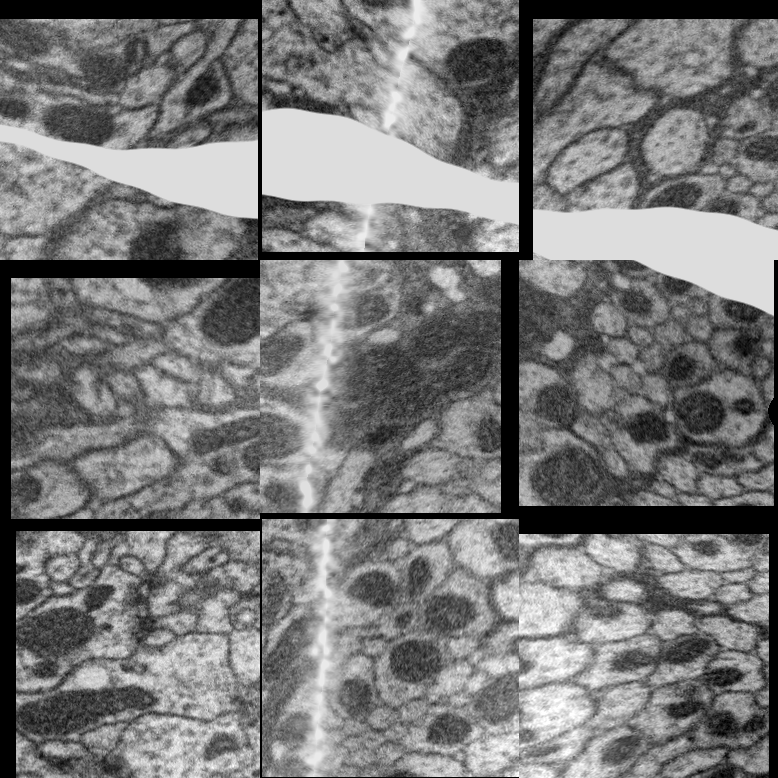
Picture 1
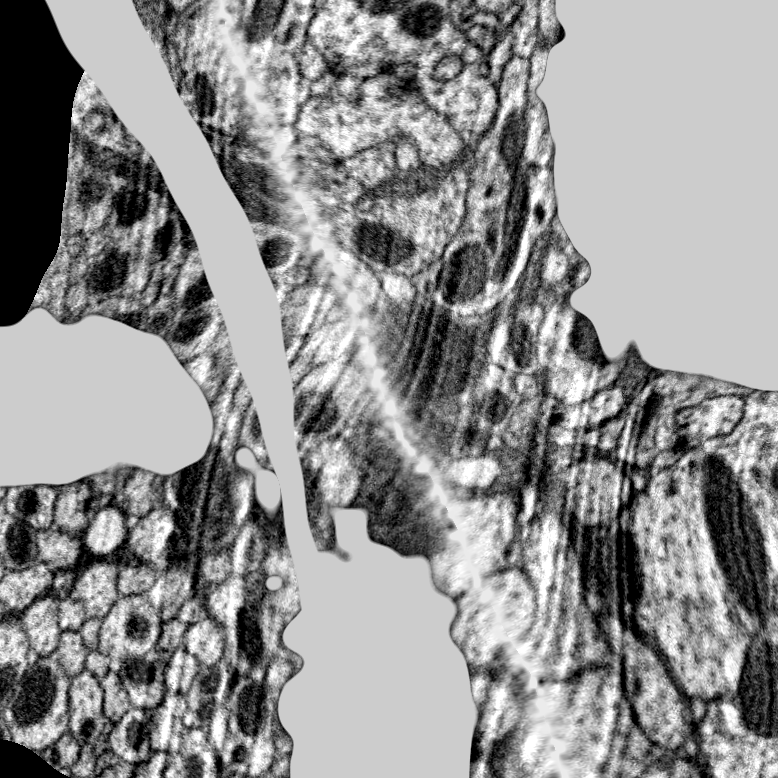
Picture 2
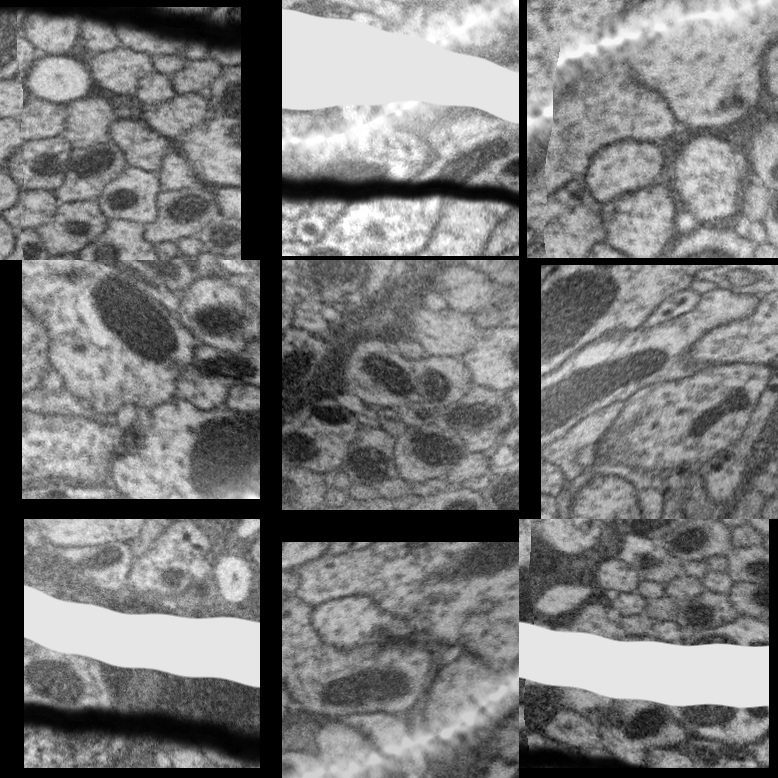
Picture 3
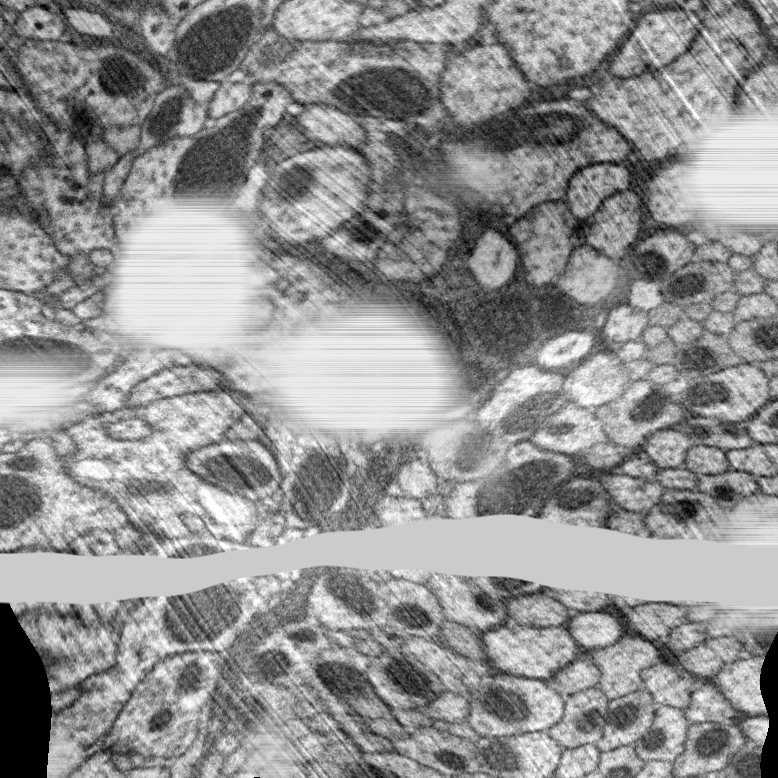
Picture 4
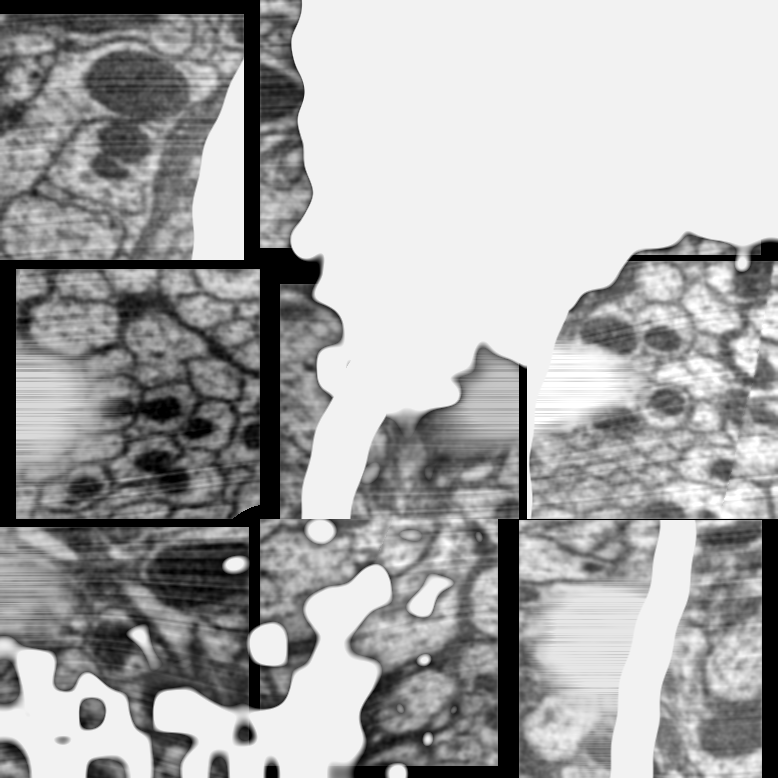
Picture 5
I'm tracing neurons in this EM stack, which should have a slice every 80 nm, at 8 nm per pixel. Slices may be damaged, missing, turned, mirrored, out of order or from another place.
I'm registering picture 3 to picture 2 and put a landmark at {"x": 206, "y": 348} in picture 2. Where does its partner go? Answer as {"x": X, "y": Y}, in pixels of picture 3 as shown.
{"x": 456, "y": 363}

